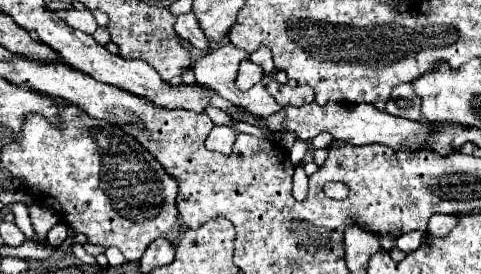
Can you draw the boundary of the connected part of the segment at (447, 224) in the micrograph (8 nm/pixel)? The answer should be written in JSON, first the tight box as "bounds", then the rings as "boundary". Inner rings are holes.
{"bounds":[428,215,458,237],"boundary":[[[432,215],[430,223],[428,223],[428,233],[434,237],[444,237],[456,225],[458,225],[458,217],[454,217],[454,215]]]}

